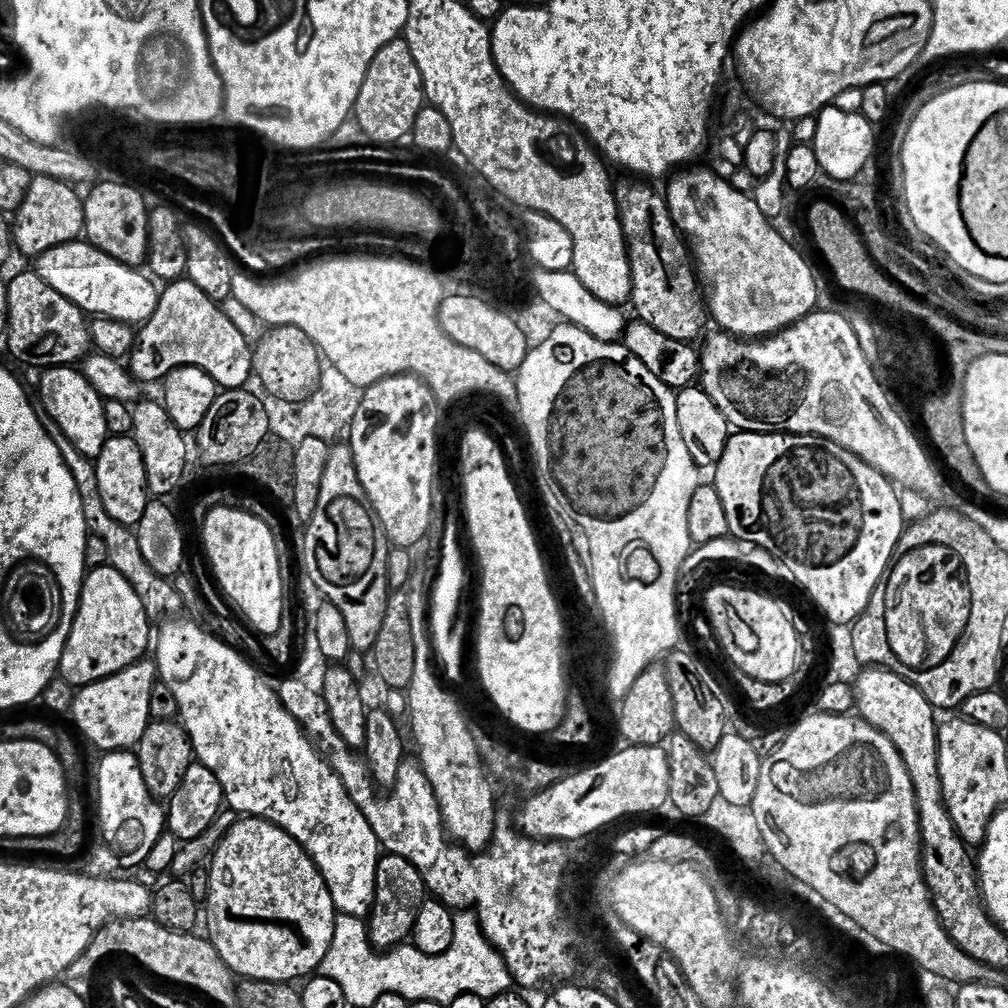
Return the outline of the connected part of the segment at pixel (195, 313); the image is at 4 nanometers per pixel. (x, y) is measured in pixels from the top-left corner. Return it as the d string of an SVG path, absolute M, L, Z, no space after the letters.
M181 278L173 280L160 292L160 301L154 314L139 329L130 353L130 372L135 379L137 376L140 380L163 381L180 368L197 368L210 374L221 389L243 389L248 384L247 380L253 379L252 353L249 337L238 332L238 328L223 314L221 305L204 294L190 279Z

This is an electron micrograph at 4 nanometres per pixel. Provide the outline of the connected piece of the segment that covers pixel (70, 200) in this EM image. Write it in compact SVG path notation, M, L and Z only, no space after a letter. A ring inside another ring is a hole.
M38 176L29 186L20 209L14 213L14 248L24 256L39 258L63 244L81 239L84 232L84 201L77 189L66 186L63 180ZM16 220L16 224L15 224Z

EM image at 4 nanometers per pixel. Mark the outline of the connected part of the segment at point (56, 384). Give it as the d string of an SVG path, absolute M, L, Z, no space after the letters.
M75 367L49 368L41 371L40 404L46 415L52 419L54 427L60 431L60 436L80 456L85 456L88 462L95 460L102 450L106 437L109 435L104 421L105 401L93 391L90 383Z

